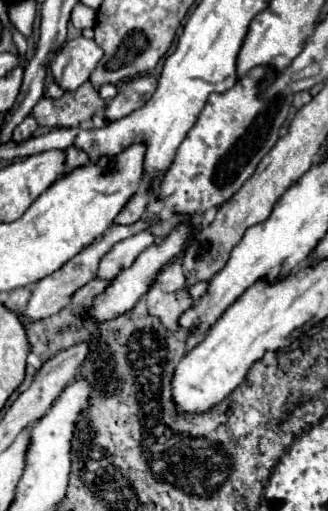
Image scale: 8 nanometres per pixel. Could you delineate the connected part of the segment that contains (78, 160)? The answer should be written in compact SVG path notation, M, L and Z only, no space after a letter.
M70 146L70 148L66 150L66 164L68 164L68 168L86 166L88 162L90 162L90 158L88 158L88 154L86 154L84 150L80 150L80 148L76 148L76 146Z

